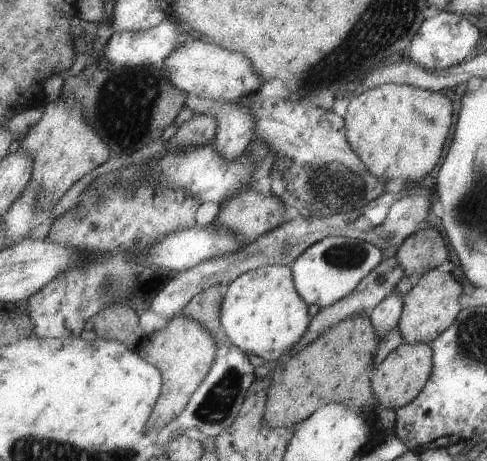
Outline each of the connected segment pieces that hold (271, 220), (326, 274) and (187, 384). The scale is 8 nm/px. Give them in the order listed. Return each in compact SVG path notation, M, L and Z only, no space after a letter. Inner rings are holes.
M249 188L223 204L214 221L239 234L239 238L254 242L283 222L289 222L283 219L284 206L279 196L262 196Z
M331 235L312 244L291 268L301 297L307 304L316 304L322 309L349 296L383 259L383 249L370 242Z
M178 313L172 319L173 322L167 328L148 334L137 351L138 355L159 366L159 370L163 372L163 392L155 406L154 415L149 418L149 428L156 432L165 427L169 420L179 417L190 405L191 398L199 386L202 386L207 374L211 373L219 347L217 338L195 318Z

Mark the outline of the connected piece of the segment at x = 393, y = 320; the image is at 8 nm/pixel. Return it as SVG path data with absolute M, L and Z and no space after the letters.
M393 292L370 311L372 323L381 339L399 328L403 309L404 296Z

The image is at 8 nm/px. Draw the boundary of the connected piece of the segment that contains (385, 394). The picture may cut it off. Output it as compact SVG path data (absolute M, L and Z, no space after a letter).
M404 342L374 370L372 387L380 407L399 410L425 388L434 367L434 350L432 344Z

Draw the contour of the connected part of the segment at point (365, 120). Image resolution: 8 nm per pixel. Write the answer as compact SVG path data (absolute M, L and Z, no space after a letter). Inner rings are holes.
M387 83L385 86L379 86L379 88L373 88L373 90L361 91L363 94L361 96L353 95L353 102L350 102L347 107L347 113L345 115L347 128L349 128L349 142L353 146L353 150L362 158L362 161L365 163L365 166L371 171L373 176L383 179L385 182L391 182L391 180L397 180L401 178L404 181L405 185L412 185L425 178L429 172L433 173L436 170L436 167L440 164L441 156L443 156L443 148L447 144L447 138L451 134L451 128L453 128L453 102L443 96L440 91L430 91L427 89L417 88L413 85L404 85L399 83Z

